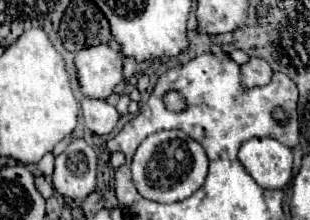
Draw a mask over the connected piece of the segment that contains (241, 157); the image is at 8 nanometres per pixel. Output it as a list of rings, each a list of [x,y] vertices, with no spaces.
[[[251,138],[241,144],[237,160],[263,188],[283,188],[291,182],[293,152],[275,138]]]

